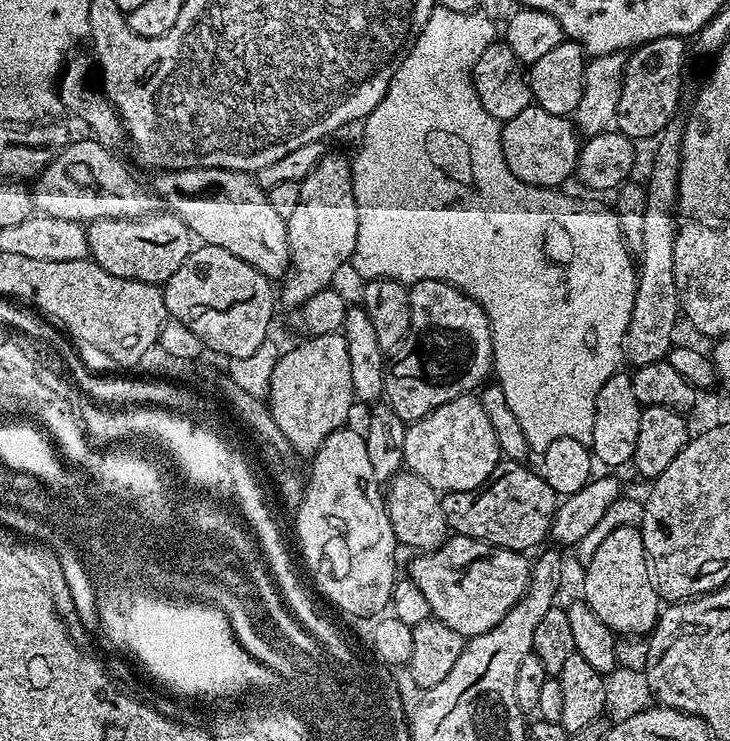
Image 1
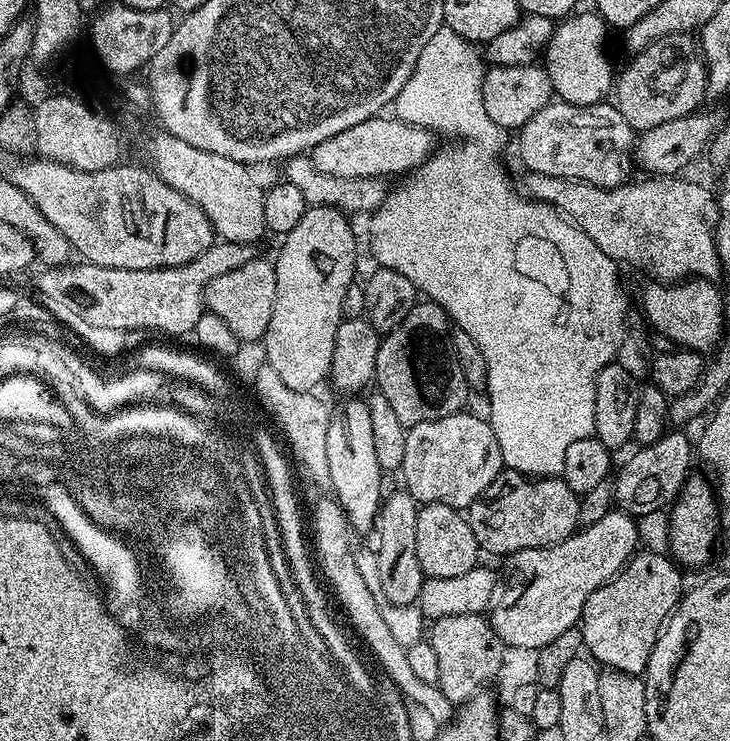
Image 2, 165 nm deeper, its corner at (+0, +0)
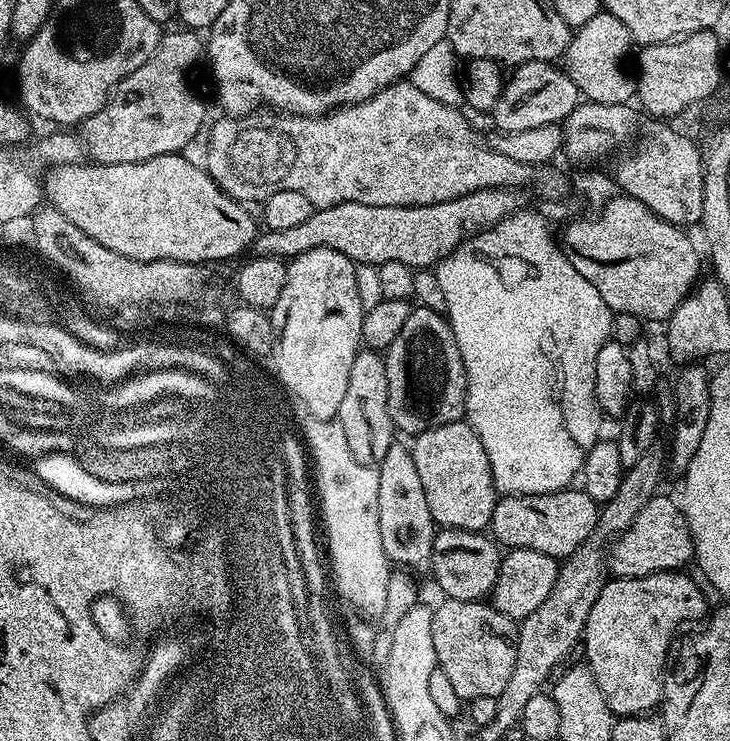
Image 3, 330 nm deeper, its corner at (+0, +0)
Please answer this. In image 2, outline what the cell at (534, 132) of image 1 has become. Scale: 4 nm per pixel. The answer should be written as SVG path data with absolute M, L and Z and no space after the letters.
M563 102L546 105L530 122L526 122L518 130L520 136L516 140L516 152L520 160L532 174L546 174L563 180L581 180L599 188L616 188L620 184L629 183L628 176L634 169L634 149L638 139L637 133L622 118L622 114L611 103L601 102L590 106L574 106Z

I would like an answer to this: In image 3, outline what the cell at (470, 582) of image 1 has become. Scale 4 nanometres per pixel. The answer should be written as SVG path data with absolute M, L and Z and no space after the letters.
M665 494L650 498L646 506L634 518L626 531L616 537L610 548L610 572L613 577L625 580L649 576L655 572L675 572L687 569L693 563L692 535L688 529L688 517Z

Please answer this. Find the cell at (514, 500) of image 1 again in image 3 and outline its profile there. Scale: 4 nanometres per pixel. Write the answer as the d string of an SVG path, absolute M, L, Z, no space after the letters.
M569 486L563 492L547 492L537 496L504 494L494 506L490 532L495 543L505 549L538 550L538 554L550 554L555 560L563 561L574 554L574 550L578 550L586 538L590 538L596 529L600 509L601 505L596 504L590 494L576 486Z

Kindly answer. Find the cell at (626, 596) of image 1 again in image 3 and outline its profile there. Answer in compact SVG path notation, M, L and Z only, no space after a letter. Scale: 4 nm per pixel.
M677 570L625 580L612 578L605 583L598 598L594 598L582 637L583 659L594 674L613 717L643 716L661 703L672 635L687 620L703 621L709 615L703 590L688 574Z

